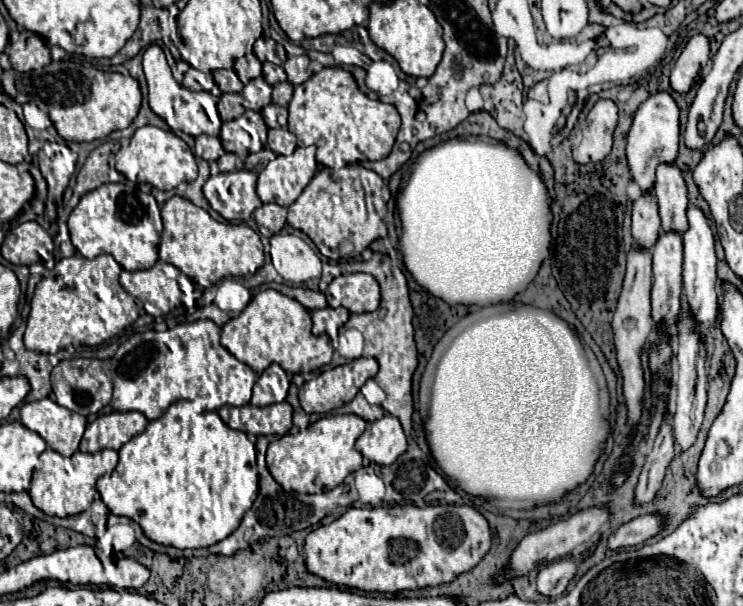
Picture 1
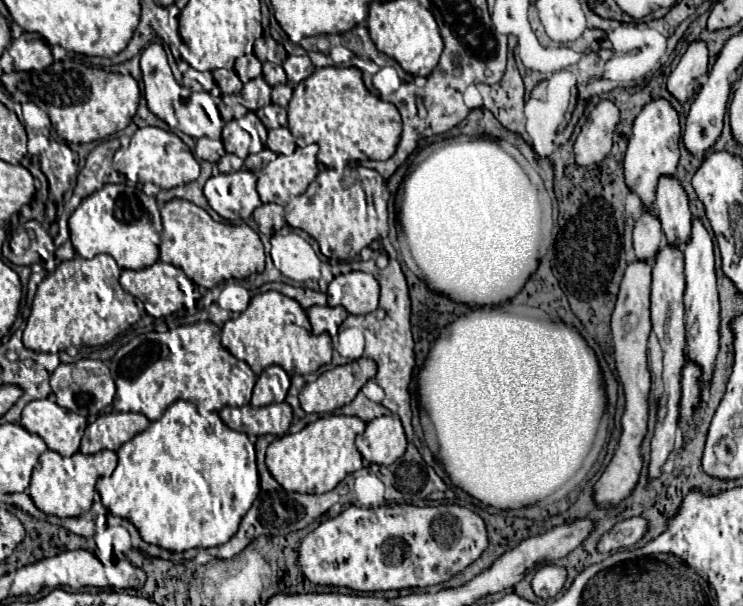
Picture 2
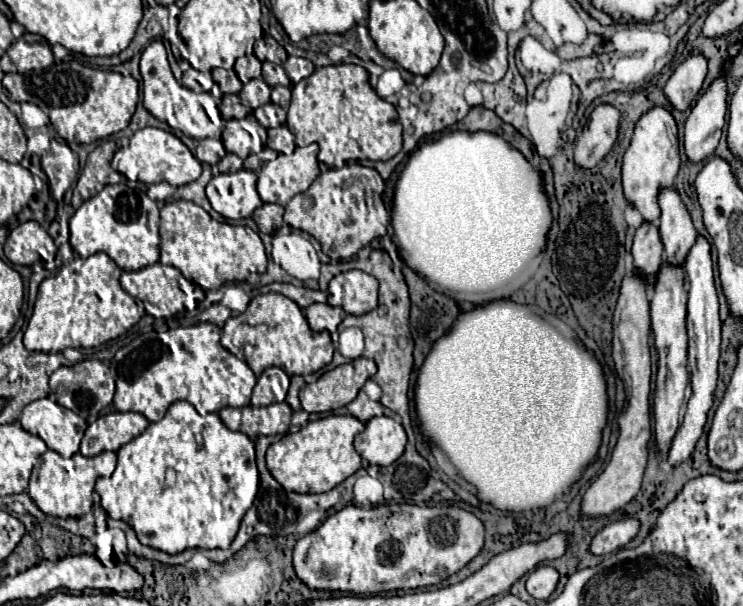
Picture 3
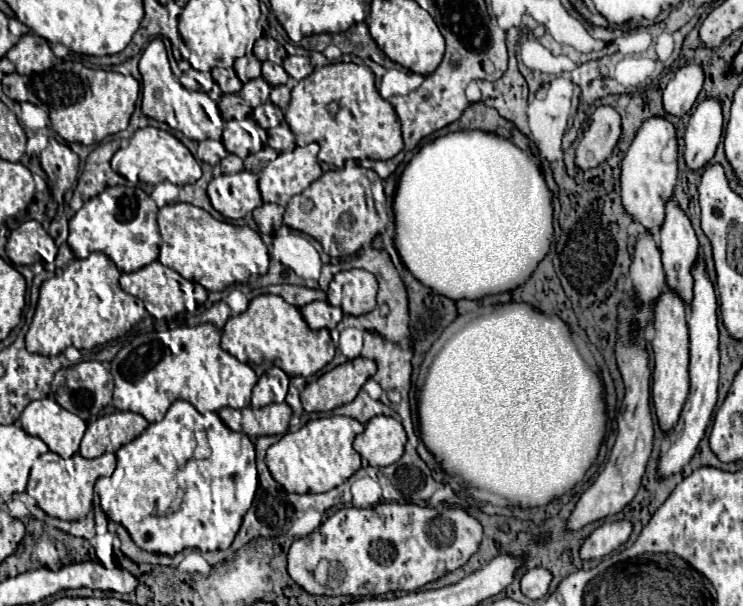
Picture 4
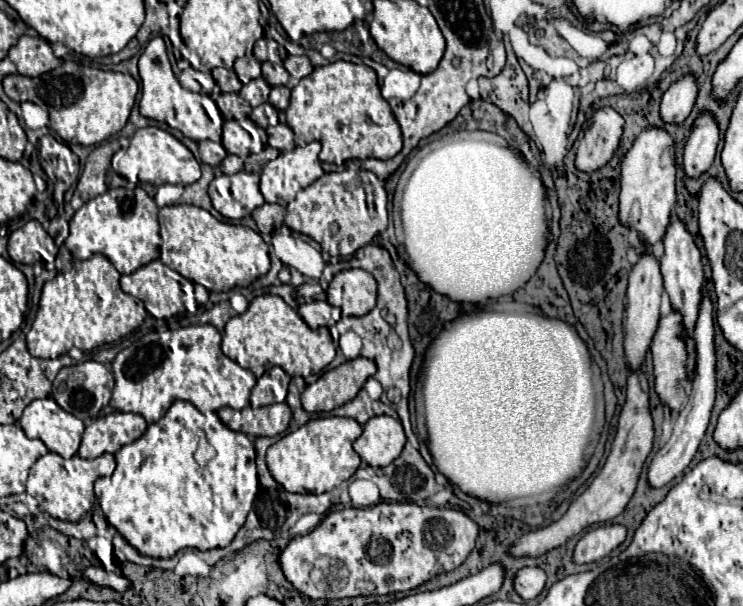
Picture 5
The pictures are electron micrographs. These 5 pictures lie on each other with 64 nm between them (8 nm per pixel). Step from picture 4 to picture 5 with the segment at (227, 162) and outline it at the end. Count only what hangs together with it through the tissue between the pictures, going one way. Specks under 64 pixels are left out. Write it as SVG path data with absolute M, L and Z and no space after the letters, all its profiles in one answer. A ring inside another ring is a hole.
M226 156L222 160L222 172L224 174L236 174L242 170L242 160L238 156Z

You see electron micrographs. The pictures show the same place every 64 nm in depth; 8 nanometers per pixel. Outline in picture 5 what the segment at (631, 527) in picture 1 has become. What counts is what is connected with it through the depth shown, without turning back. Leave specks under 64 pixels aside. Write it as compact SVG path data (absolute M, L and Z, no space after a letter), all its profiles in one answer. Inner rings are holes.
M606 524L592 528L578 540L574 548L574 562L576 564L596 562L608 556L616 546L620 546L624 538L626 538L626 528L620 524Z

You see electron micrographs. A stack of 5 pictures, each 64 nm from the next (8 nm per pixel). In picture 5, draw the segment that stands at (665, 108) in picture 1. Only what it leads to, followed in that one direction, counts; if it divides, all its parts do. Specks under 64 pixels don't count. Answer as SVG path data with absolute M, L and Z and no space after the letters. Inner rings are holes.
M646 128L622 162L620 182L620 224L636 230L646 244L656 244L672 220L676 204L676 166L674 166L674 140L662 128Z

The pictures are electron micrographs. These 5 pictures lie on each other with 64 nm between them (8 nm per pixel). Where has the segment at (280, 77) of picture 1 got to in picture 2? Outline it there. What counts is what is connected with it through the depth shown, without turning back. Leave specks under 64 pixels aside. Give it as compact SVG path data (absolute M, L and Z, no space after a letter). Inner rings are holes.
M264 62L264 80L268 80L270 86L276 86L276 84L286 84L286 72L282 66L278 64L272 64L272 62Z

